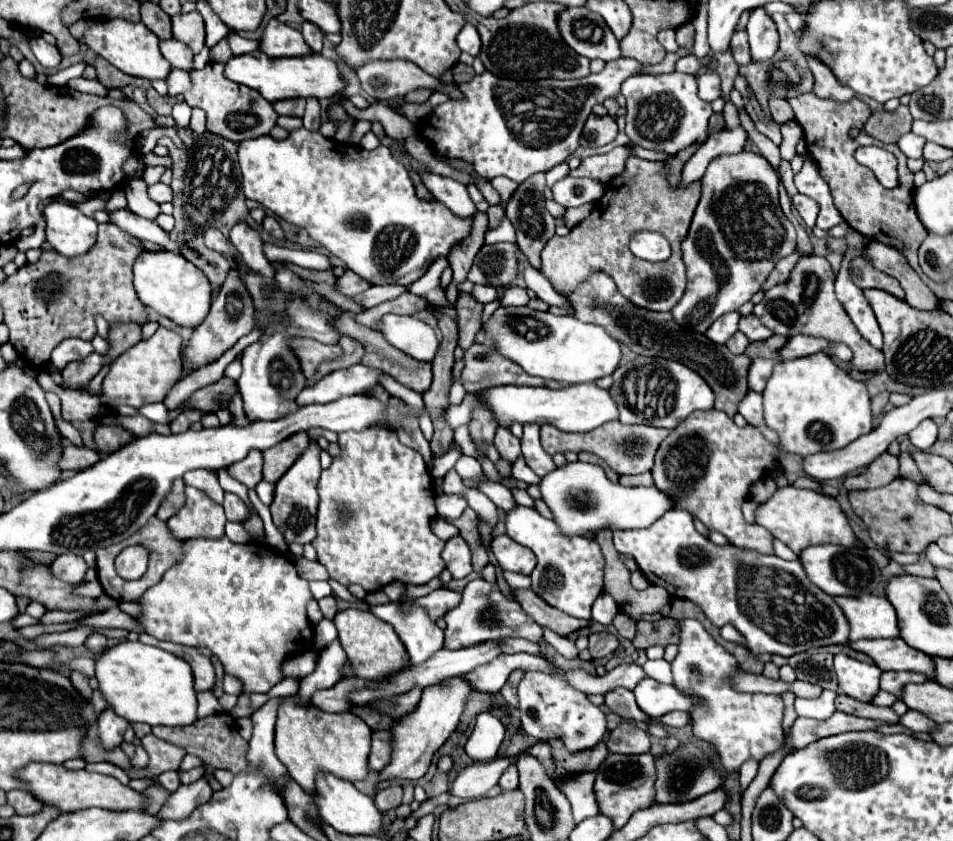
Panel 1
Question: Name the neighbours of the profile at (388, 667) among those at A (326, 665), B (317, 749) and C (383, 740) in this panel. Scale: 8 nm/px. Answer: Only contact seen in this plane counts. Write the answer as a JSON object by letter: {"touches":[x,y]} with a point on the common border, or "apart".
{"A":{"touches":[342,647]},"B":"apart","C":"apart"}

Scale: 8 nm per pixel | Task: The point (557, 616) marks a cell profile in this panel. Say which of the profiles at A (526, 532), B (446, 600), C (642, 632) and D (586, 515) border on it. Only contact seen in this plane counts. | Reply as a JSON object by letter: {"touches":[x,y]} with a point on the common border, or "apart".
{"A":{"touches":[557,608]},"B":"apart","C":"apart","D":"apart"}

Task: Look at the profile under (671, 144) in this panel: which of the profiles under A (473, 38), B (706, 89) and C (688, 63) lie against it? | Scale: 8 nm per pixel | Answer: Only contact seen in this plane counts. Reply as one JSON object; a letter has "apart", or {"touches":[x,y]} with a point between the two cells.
{"A":"apart","B":{"touches":[698,94]},"C":{"touches":[685,72]}}

